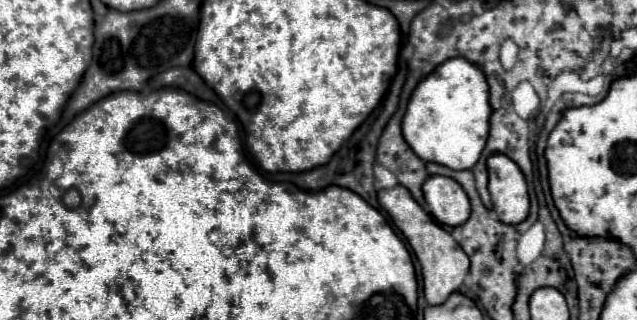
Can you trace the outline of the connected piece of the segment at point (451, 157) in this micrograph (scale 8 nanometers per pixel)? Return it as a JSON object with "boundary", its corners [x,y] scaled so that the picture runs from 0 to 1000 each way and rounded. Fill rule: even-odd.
{"boundary":[[[713,178],[710,191],[688,203],[647,284],[631,372],[634,434],[653,466],[653,484],[662,503],[691,509],[706,528],[741,528],[766,434],[769,347],[760,228],[750,203]]]}

